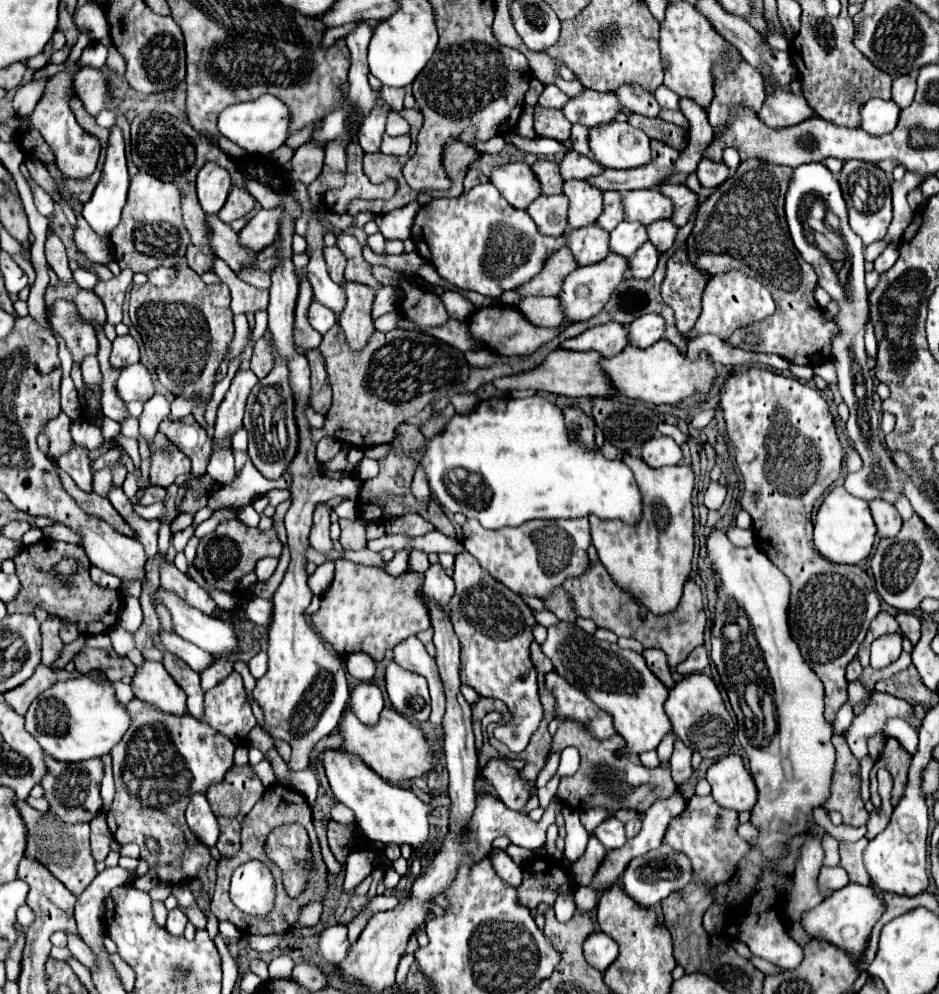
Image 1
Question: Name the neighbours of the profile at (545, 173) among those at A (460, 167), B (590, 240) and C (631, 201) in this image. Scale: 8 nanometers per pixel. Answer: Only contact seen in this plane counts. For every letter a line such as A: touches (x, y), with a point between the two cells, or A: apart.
A: apart
B: apart
C: apart

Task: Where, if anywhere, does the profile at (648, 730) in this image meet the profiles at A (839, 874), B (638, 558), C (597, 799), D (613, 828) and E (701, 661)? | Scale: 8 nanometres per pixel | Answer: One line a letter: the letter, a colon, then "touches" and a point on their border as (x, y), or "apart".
A: apart
B: apart
C: touches (621, 736)
D: apart
E: apart

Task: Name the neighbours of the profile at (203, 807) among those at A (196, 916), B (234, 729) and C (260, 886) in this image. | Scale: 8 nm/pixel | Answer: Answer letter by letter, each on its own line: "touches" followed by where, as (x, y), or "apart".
A: apart
B: apart
C: apart

